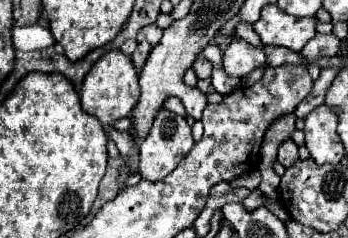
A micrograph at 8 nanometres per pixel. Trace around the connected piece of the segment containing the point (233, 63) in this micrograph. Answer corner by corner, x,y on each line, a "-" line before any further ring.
234,39
222,55
222,67
230,77
246,77
252,69
264,67
266,55
244,39

